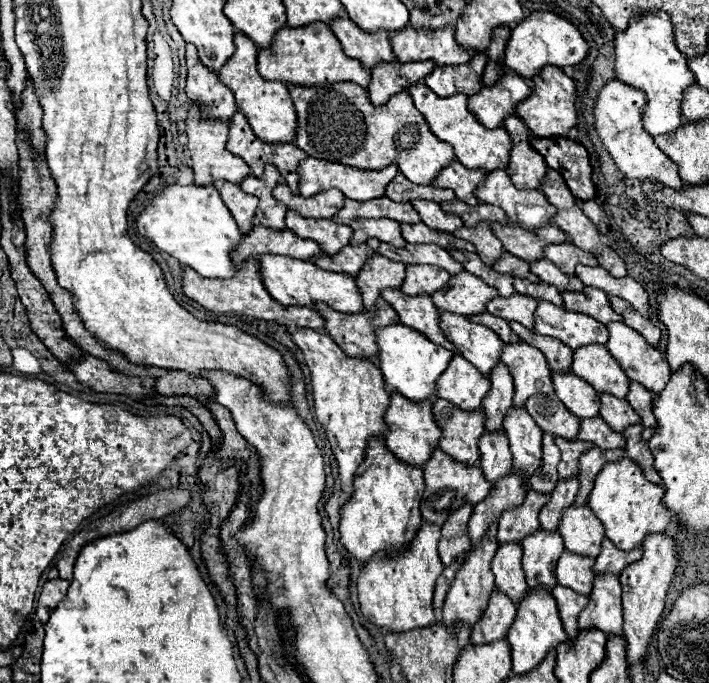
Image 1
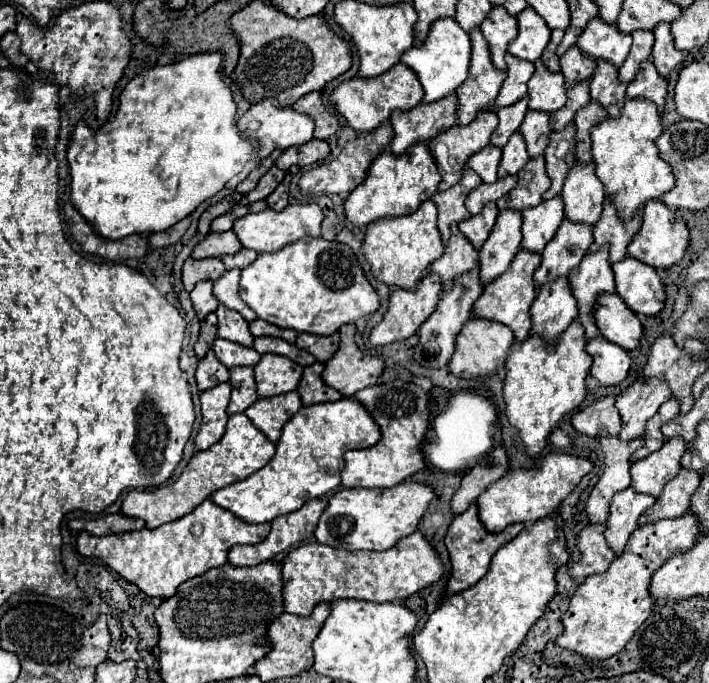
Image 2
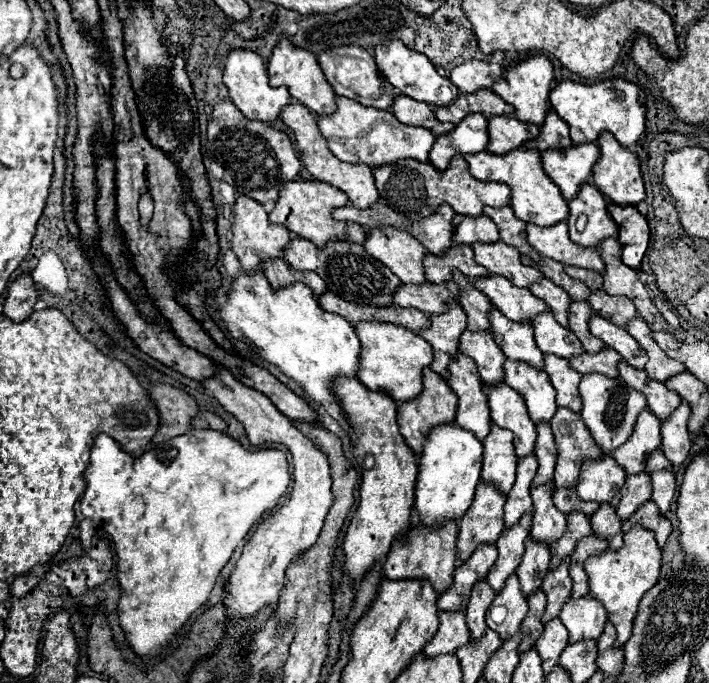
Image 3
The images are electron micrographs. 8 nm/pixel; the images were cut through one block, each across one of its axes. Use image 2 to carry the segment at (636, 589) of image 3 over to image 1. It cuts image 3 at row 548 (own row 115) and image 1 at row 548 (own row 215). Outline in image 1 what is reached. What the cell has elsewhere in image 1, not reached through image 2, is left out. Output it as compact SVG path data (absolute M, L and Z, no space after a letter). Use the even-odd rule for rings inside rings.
M622 458L618 462L606 464L596 480L594 488L588 498L590 510L596 514L596 518L604 524L604 536L616 544L620 550L632 550L648 534L658 534L664 532L672 520L672 512L668 512L662 504L660 498L664 496L664 488L660 484L652 484L644 478L642 470L630 460Z

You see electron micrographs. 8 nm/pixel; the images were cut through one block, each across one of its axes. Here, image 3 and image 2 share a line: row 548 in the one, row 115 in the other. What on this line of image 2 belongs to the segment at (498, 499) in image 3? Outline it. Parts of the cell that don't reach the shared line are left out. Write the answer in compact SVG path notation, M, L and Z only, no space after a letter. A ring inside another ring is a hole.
M480 30L470 32L472 42L472 58L470 58L470 72L462 86L456 90L458 94L458 124L468 124L476 118L480 110L494 108L494 100L498 90L506 78L506 72L498 72L492 66L488 44Z

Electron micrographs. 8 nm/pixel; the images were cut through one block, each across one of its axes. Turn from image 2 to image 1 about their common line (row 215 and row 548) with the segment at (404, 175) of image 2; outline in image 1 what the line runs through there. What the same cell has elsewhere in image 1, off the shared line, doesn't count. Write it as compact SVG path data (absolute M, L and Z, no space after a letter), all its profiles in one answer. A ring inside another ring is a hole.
M370 438L366 458L356 470L354 496L340 510L340 542L362 566L380 552L400 552L416 538L422 516L420 500L424 494L422 468L404 466L388 454L378 438Z

